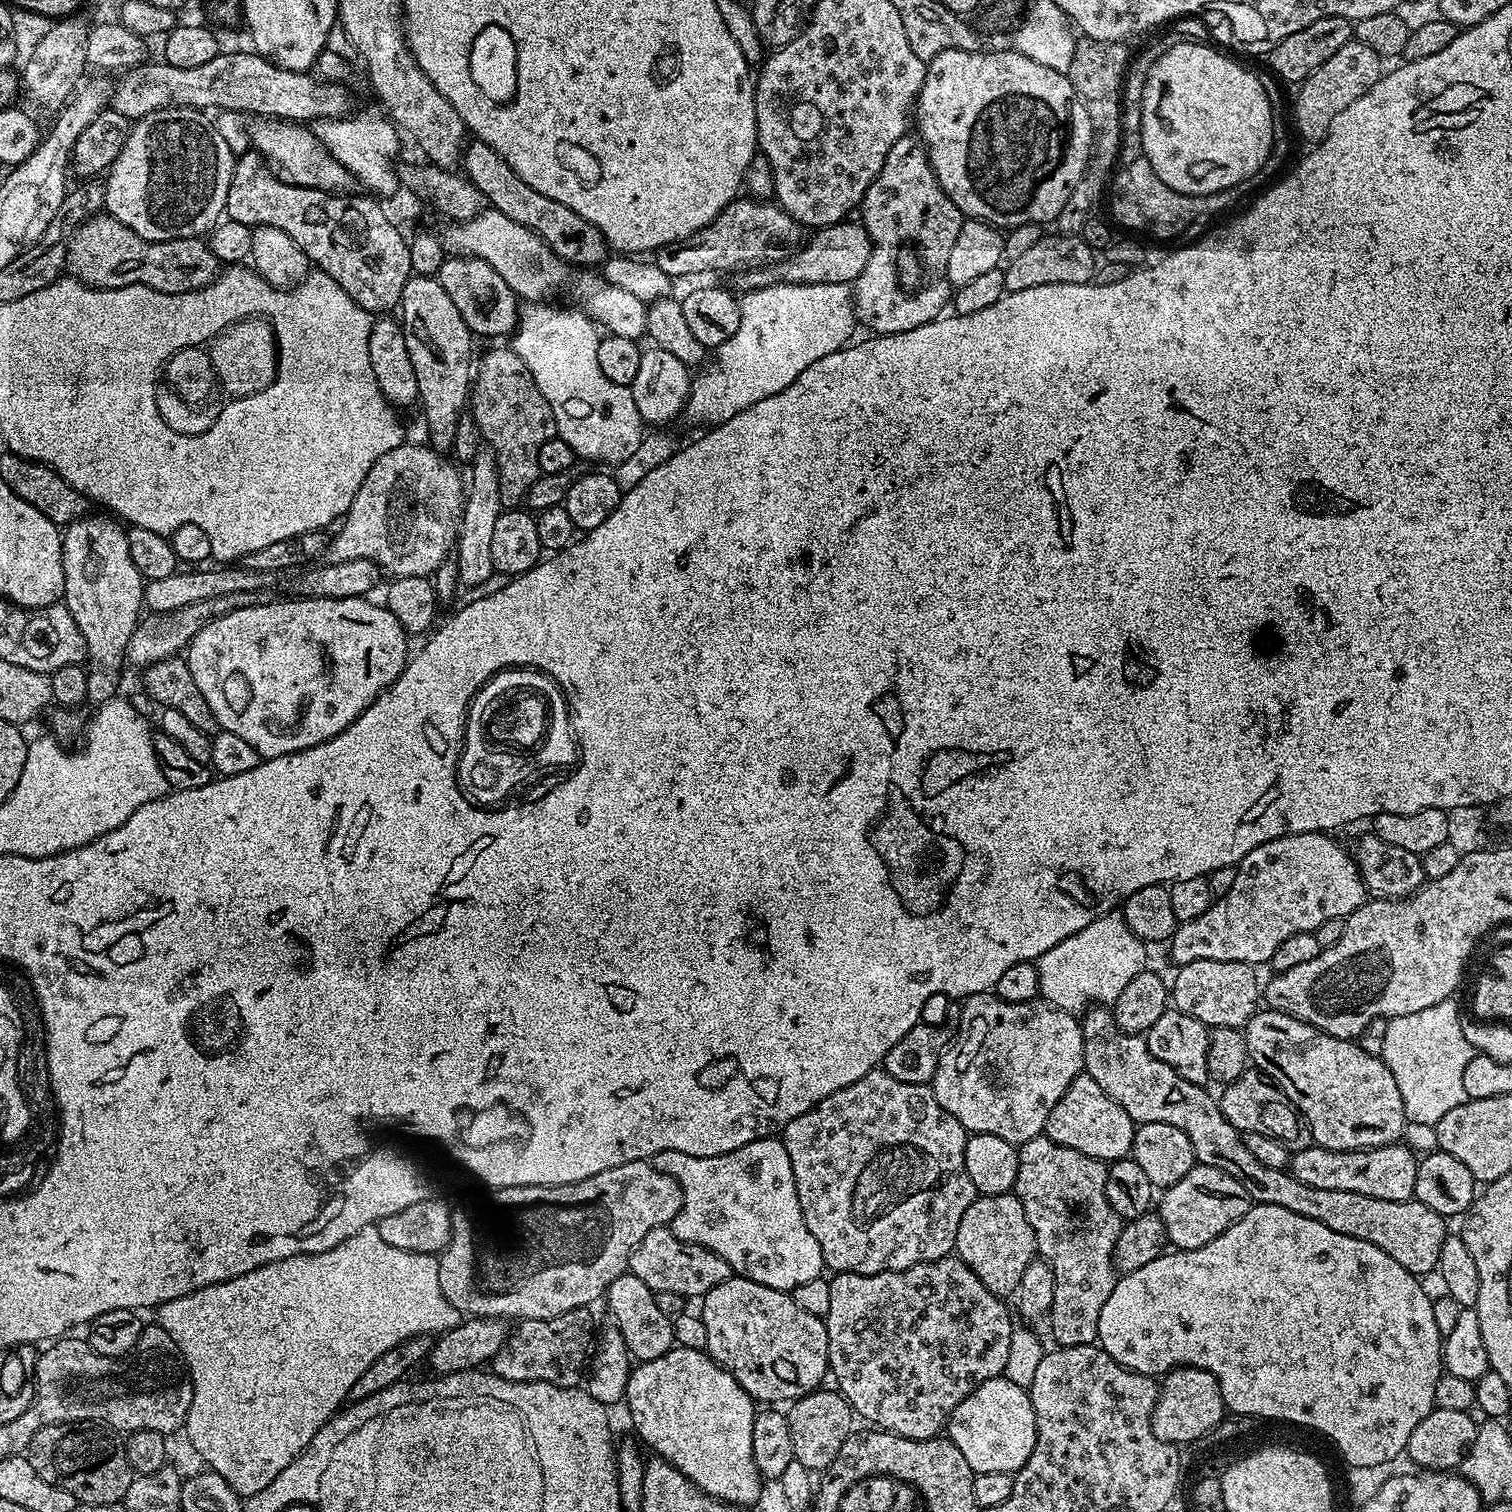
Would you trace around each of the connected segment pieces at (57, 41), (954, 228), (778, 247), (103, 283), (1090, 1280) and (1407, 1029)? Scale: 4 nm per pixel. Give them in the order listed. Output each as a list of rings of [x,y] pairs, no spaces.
[[[65,18],[51,25],[52,29],[37,42],[24,64],[22,72],[22,92],[29,96],[40,108],[50,114],[56,114],[64,107],[77,91],[76,83],[80,80],[84,68],[89,67],[86,58],[86,42],[90,31],[80,18]]]
[[[905,134],[890,146],[878,178],[874,178],[866,190],[863,212],[862,223],[872,243],[872,253],[866,270],[862,270],[852,288],[857,321],[863,327],[865,324],[869,333],[893,336],[937,319],[949,307],[949,297],[907,296],[909,293],[902,287],[897,272],[897,256],[905,246],[914,246],[921,261],[947,261],[966,217],[942,190],[928,161],[928,153],[915,135]]]
[[[737,198],[728,203],[702,230],[656,249],[654,263],[667,276],[700,276],[703,272],[728,272],[785,260],[802,243],[802,226],[775,202]]]
[[[97,214],[73,231],[68,241],[66,268],[75,279],[87,284],[90,288],[125,288],[141,284],[158,290],[162,294],[186,294],[190,290],[198,290],[211,284],[221,271],[222,263],[215,256],[207,239],[187,236],[177,240],[147,240],[134,234],[130,226],[118,222],[113,216]]]
[[[1041,1134],[1033,1138],[1030,1142],[1019,1145],[1018,1148],[1018,1178],[1014,1195],[1022,1202],[1022,1210],[1026,1210],[1026,1218],[1030,1226],[1036,1232],[1036,1251],[1047,1264],[1054,1270],[1054,1302],[1050,1313],[1052,1320],[1052,1336],[1056,1339],[1055,1343],[1061,1348],[1078,1346],[1079,1344],[1095,1344],[1098,1340],[1098,1318],[1102,1318],[1102,1306],[1106,1306],[1106,1298],[1110,1298],[1110,1290],[1114,1290],[1118,1279],[1118,1269],[1114,1263],[1116,1254],[1116,1243],[1120,1237],[1122,1221],[1120,1215],[1110,1206],[1106,1198],[1106,1174],[1108,1164],[1102,1160],[1095,1160],[1086,1154],[1078,1154],[1078,1150],[1070,1150],[1070,1146],[1058,1146],[1058,1142],[1048,1139]]]
[[[1449,998],[1418,1014],[1402,1014],[1388,1020],[1386,1042],[1382,1046],[1384,1065],[1394,1074],[1398,1091],[1403,1092],[1462,1092],[1462,1099],[1468,1099],[1466,1086],[1462,1086],[1462,1074],[1474,1055],[1470,1042],[1462,1034],[1459,1022],[1462,1008]]]

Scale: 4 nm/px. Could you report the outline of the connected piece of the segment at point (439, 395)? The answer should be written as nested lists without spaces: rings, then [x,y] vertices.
[[[414,274],[408,279],[406,290],[402,290],[398,316],[402,321],[406,350],[410,350],[410,363],[418,377],[418,404],[424,407],[424,420],[428,423],[427,443],[437,452],[447,453],[454,442],[458,418],[465,415],[474,383],[474,334],[466,322],[462,322],[462,314],[458,314],[454,302],[435,276]]]

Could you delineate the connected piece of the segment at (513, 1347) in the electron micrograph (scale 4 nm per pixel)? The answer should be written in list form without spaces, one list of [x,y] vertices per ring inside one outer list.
[[[589,1307],[575,1308],[558,1318],[519,1321],[490,1362],[491,1369],[508,1381],[546,1381],[559,1388],[579,1387],[596,1334],[591,1312]]]

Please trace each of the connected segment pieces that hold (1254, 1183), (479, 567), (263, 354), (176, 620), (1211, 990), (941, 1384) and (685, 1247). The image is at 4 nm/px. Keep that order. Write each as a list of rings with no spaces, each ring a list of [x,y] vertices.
[[[1092,1006],[1083,1013],[1080,1020],[1080,1029],[1084,1039],[1084,1072],[1137,1125],[1150,1122],[1166,1122],[1166,1126],[1178,1126],[1186,1138],[1190,1138],[1190,1146],[1194,1146],[1197,1164],[1214,1166],[1214,1170],[1222,1170],[1222,1174],[1230,1174],[1230,1178],[1236,1179],[1244,1187],[1246,1194],[1257,1204],[1269,1204],[1270,1206],[1282,1206],[1285,1210],[1294,1210],[1294,1214],[1302,1214],[1302,1218],[1314,1218],[1314,1222],[1322,1222],[1322,1226],[1330,1226],[1330,1230],[1338,1230],[1338,1234],[1346,1234],[1350,1238],[1358,1238],[1362,1242],[1370,1242],[1378,1246],[1378,1250],[1386,1250],[1398,1266],[1410,1270],[1417,1278],[1424,1278],[1427,1272],[1435,1273],[1438,1269],[1438,1254],[1442,1254],[1442,1242],[1450,1235],[1445,1217],[1434,1214],[1430,1206],[1422,1206],[1414,1198],[1402,1202],[1386,1202],[1382,1198],[1370,1198],[1366,1194],[1350,1194],[1350,1190],[1322,1190],[1318,1186],[1306,1186],[1306,1182],[1298,1182],[1291,1171],[1274,1170],[1271,1166],[1262,1166],[1250,1150],[1246,1150],[1246,1142],[1240,1131],[1233,1126],[1222,1114],[1220,1105],[1215,1095],[1211,1096],[1207,1087],[1190,1082],[1178,1075],[1173,1068],[1166,1066],[1166,1062],[1158,1062],[1154,1054],[1150,1054],[1148,1041],[1143,1035],[1132,1035],[1123,1032],[1116,1025],[1111,1011],[1104,1006]]]
[[[484,446],[476,453],[470,466],[472,480],[467,481],[464,499],[464,514],[460,519],[460,535],[454,545],[454,559],[460,571],[460,584],[463,587],[476,588],[494,576],[494,561],[490,555],[490,545],[494,535],[494,526],[501,514],[500,475],[496,469],[496,456],[491,448]]]
[[[245,318],[231,324],[225,332],[212,337],[206,351],[219,387],[224,387],[225,397],[258,394],[258,390],[266,390],[276,378],[276,336],[272,333],[272,325],[263,318]]]
[[[251,590],[235,591],[232,594],[219,595],[218,598],[210,598],[206,602],[190,602],[190,606],[182,606],[182,610],[173,612],[153,612],[145,615],[137,624],[134,634],[128,643],[127,663],[137,664],[140,670],[148,667],[149,664],[157,664],[166,658],[183,653],[189,642],[196,637],[198,630],[206,626],[212,620],[224,616],[227,612],[233,612],[239,608],[250,606],[266,606],[274,604],[278,599],[275,591]]]
[[[1203,960],[1185,964],[1177,972],[1180,973],[1176,981],[1170,984],[1170,1000],[1175,1011],[1190,1014],[1190,1018],[1198,1018],[1198,1022],[1208,1025],[1209,1029],[1243,1029],[1261,1003],[1262,984],[1256,981],[1257,969],[1246,962]]]
[[[953,1254],[943,1256],[937,1260],[927,1260],[921,1264],[910,1266],[901,1272],[883,1272],[873,1276],[859,1276],[853,1272],[837,1272],[828,1280],[830,1286],[830,1310],[822,1317],[828,1331],[828,1367],[831,1379],[836,1379],[835,1387],[841,1396],[848,1400],[853,1413],[864,1420],[869,1420],[869,1425],[885,1432],[893,1432],[896,1436],[910,1438],[911,1440],[935,1440],[945,1431],[948,1417],[960,1402],[966,1399],[971,1392],[982,1382],[986,1382],[995,1376],[1005,1375],[1007,1359],[1010,1353],[1011,1332],[1014,1320],[1008,1313],[1008,1308],[1001,1297],[994,1295],[966,1262]]]
[[[671,1227],[655,1228],[638,1242],[628,1263],[631,1275],[642,1278],[652,1292],[673,1292],[685,1298],[702,1298],[714,1286],[734,1275],[732,1267],[718,1254],[697,1244],[684,1244],[673,1234]]]

